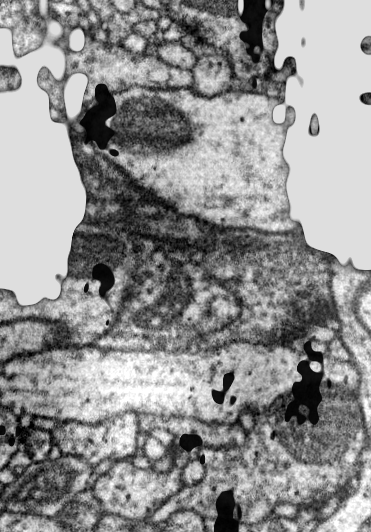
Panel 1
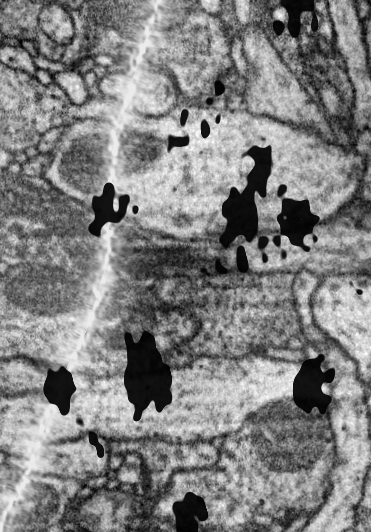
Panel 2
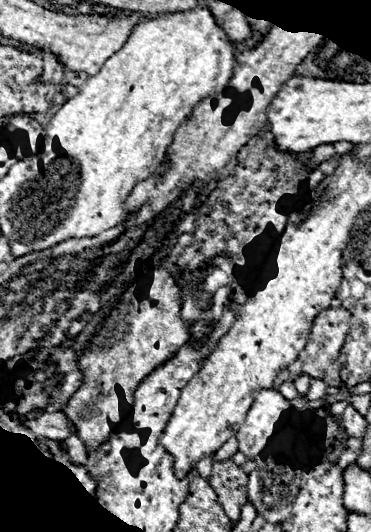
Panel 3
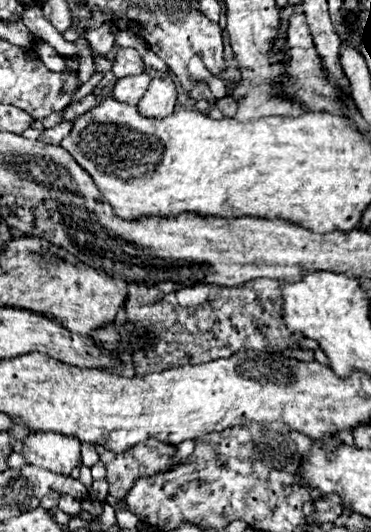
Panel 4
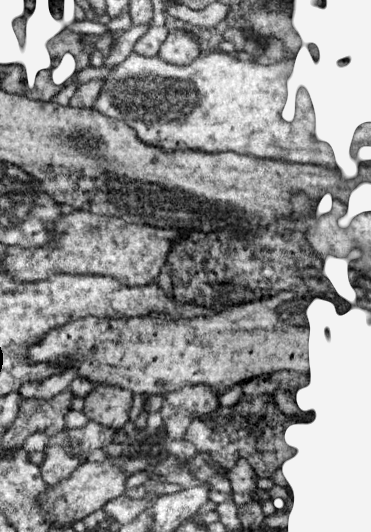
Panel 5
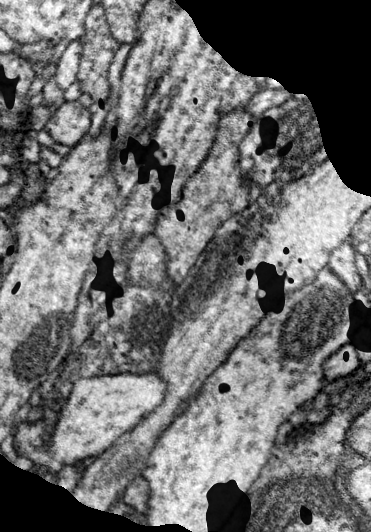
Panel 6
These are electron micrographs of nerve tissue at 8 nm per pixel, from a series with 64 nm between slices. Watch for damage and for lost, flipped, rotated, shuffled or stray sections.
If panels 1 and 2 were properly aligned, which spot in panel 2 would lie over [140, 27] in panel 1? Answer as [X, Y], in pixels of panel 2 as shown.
[81, 63]

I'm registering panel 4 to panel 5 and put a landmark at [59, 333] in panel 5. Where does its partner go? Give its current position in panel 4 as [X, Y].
[7, 366]

